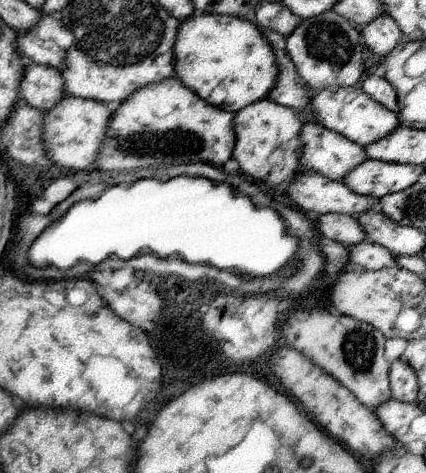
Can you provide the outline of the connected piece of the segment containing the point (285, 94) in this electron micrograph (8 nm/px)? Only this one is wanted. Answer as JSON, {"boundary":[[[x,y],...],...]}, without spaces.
{"boundary":[[[255,20],[257,28],[269,39],[275,51],[279,65],[279,79],[270,99],[285,107],[292,107],[306,117],[306,122],[314,122],[311,107],[311,89],[300,78],[294,63],[285,51],[285,39],[274,29],[261,27]]]}

